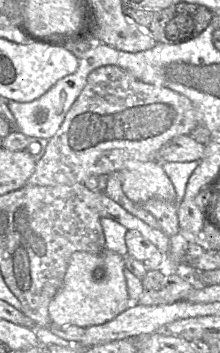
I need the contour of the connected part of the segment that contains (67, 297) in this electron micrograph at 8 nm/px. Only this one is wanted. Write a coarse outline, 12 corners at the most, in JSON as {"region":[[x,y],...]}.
{"region":[[74,252],[48,306],[86,329],[130,306],[124,257]]}

